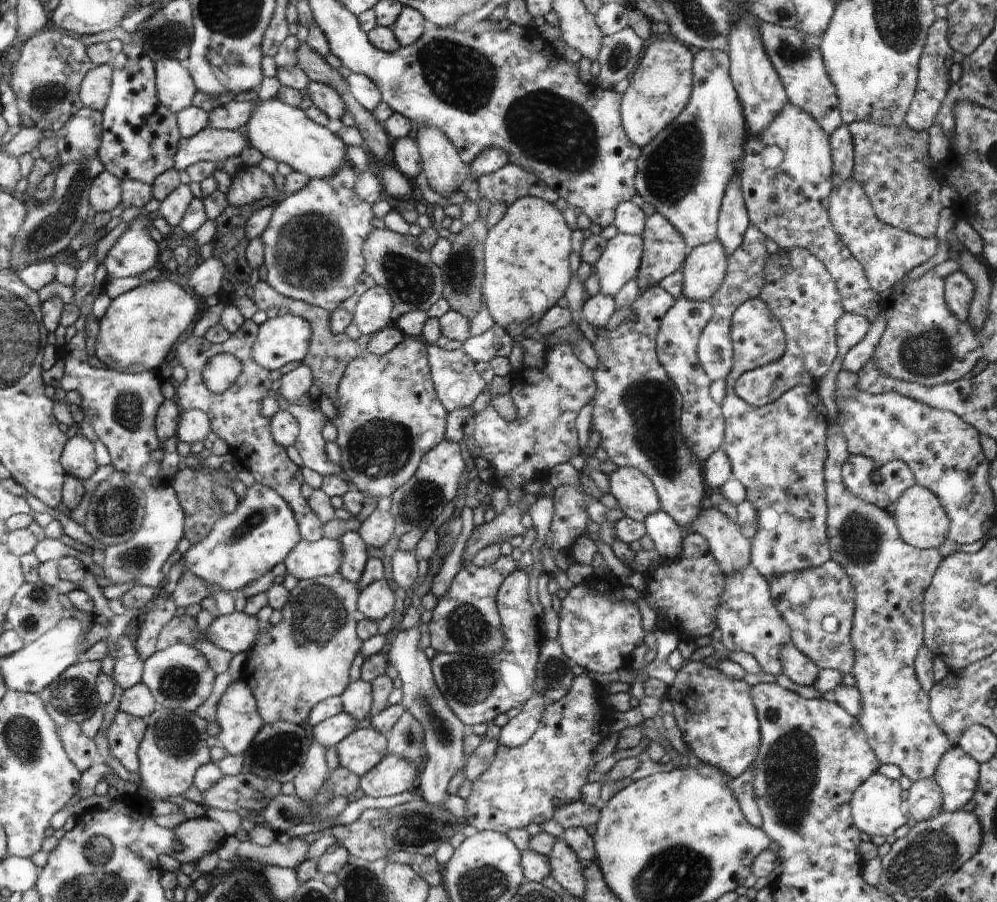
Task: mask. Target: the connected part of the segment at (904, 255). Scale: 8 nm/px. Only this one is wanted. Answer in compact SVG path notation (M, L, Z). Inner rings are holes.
M853 177L837 189L833 188L829 215L841 241L860 260L871 287L877 293L892 288L913 268L926 263L936 254L938 238L924 238L880 222L862 185Z

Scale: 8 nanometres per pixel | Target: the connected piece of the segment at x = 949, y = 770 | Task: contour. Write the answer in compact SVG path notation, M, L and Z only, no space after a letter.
M957 744L944 754L940 759L939 766L936 767L934 778L941 788L943 796L942 811L954 812L974 798L974 794L979 786L979 767L980 762L968 753L962 752Z

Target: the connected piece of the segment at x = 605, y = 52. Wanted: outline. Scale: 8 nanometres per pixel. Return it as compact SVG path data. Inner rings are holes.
M628 26L620 32L604 35L597 58L600 74L596 83L601 88L614 88L623 78L630 78L637 70L646 45L647 42Z

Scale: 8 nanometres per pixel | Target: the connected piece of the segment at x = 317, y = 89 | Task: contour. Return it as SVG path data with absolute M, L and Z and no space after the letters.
M310 82L306 93L310 96L313 105L320 108L334 125L339 124L342 116L347 114L347 105L332 86Z

